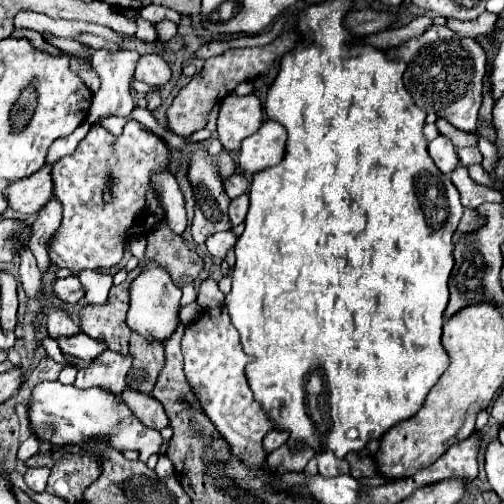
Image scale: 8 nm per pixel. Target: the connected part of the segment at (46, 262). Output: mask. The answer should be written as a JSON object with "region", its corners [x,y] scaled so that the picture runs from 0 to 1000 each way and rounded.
{"region":[[[103,393],[87,417],[75,421],[75,433],[63,440],[63,484],[60,496],[75,516],[75,532],[83,544],[91,544],[103,528],[103,516],[95,512],[95,484],[107,472],[111,456],[123,444],[123,405]]]}

